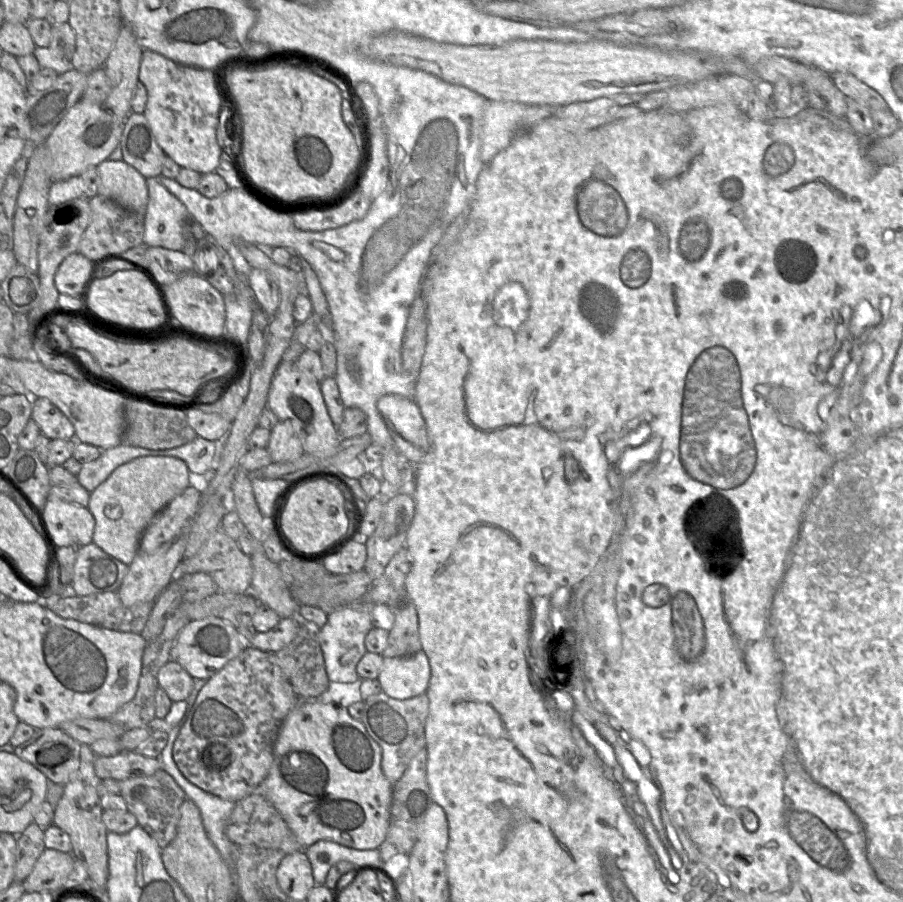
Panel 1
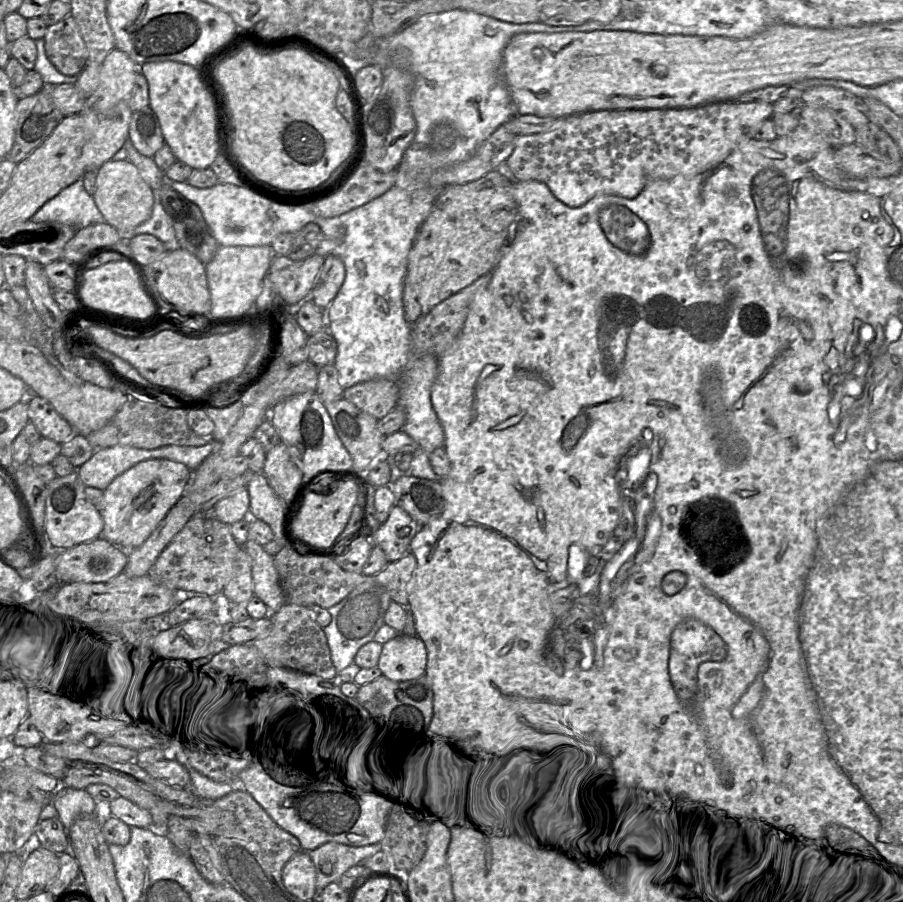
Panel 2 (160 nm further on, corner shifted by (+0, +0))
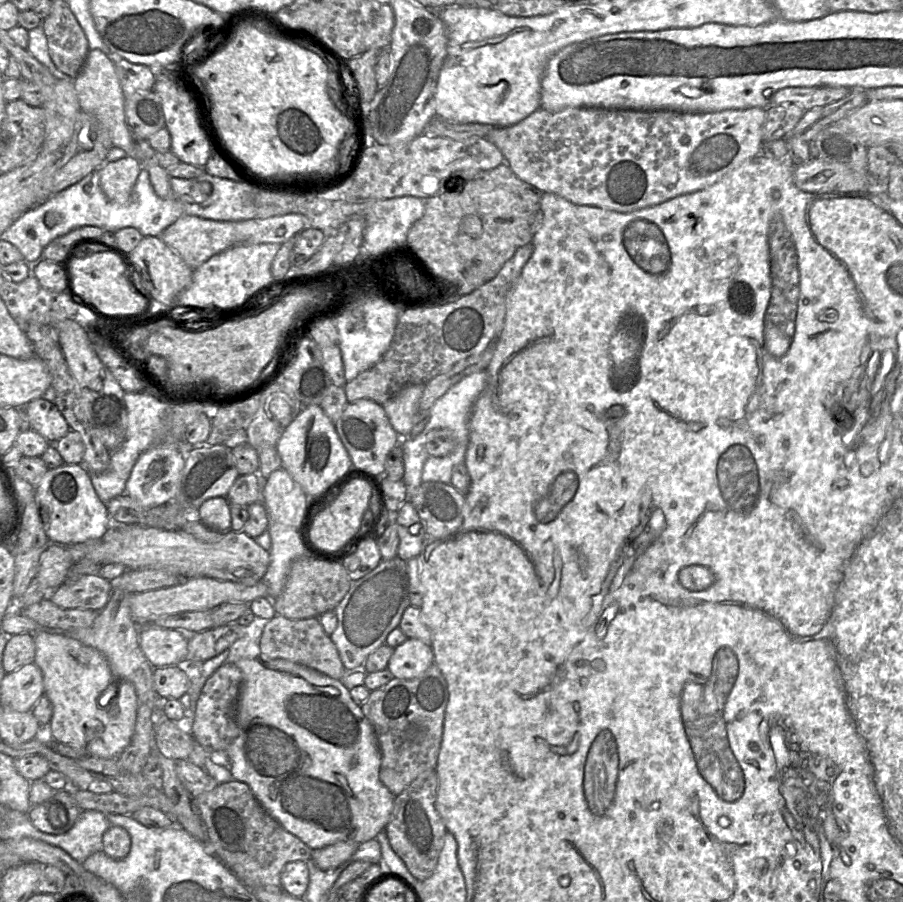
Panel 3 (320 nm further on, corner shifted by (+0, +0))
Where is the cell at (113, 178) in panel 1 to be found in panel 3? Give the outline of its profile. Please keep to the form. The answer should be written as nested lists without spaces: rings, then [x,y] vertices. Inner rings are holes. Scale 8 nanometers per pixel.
[[[134,156],[105,162],[99,169],[99,183],[105,196],[113,202],[125,204],[131,198],[142,168]]]

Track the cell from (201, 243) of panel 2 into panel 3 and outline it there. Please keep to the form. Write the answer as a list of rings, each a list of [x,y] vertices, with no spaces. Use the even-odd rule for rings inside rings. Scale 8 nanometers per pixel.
[[[90,50],[83,68],[73,79],[73,83],[81,110],[91,114],[107,129],[113,146],[123,149],[129,156],[134,156],[139,160],[142,168],[147,169],[154,191],[160,198],[173,198],[173,189],[170,183],[171,176],[160,165],[156,157],[156,151],[147,140],[136,138],[126,121],[125,96],[116,73],[115,64],[100,50]]]

